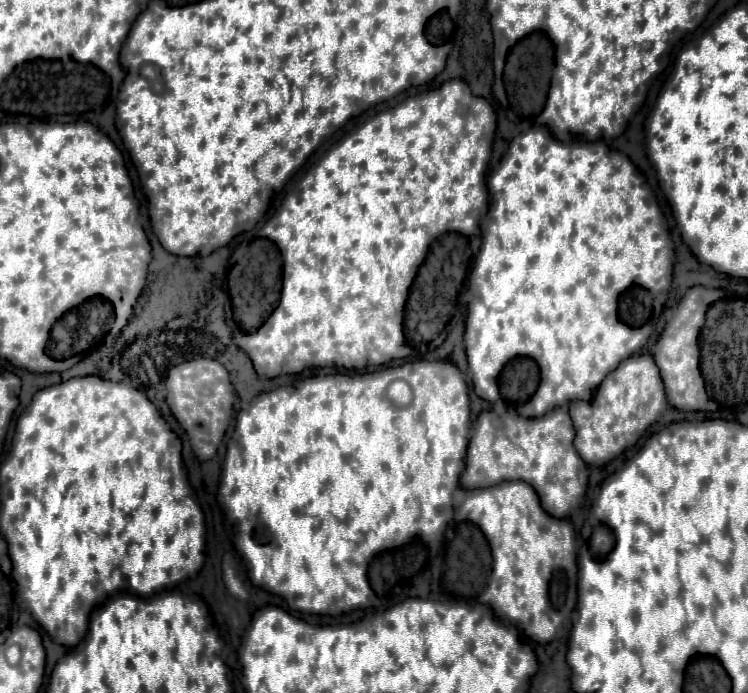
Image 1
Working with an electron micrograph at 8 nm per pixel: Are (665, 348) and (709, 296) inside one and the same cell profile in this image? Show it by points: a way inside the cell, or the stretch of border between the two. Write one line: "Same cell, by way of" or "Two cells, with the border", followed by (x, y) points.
Same cell, by way of (688, 326)

